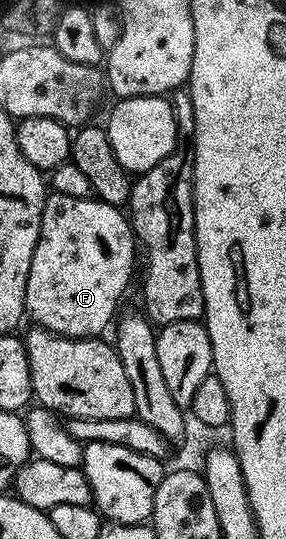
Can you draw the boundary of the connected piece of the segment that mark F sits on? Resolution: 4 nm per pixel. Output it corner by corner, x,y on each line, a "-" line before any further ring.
59,192
47,195
40,222
40,238
28,270
25,315
31,316
37,327
58,336
84,338
102,334
106,323
115,319
119,311
118,299
130,284
130,275
134,272
134,248
136,250
134,231
121,207
106,204
97,198
68,198
68,194

